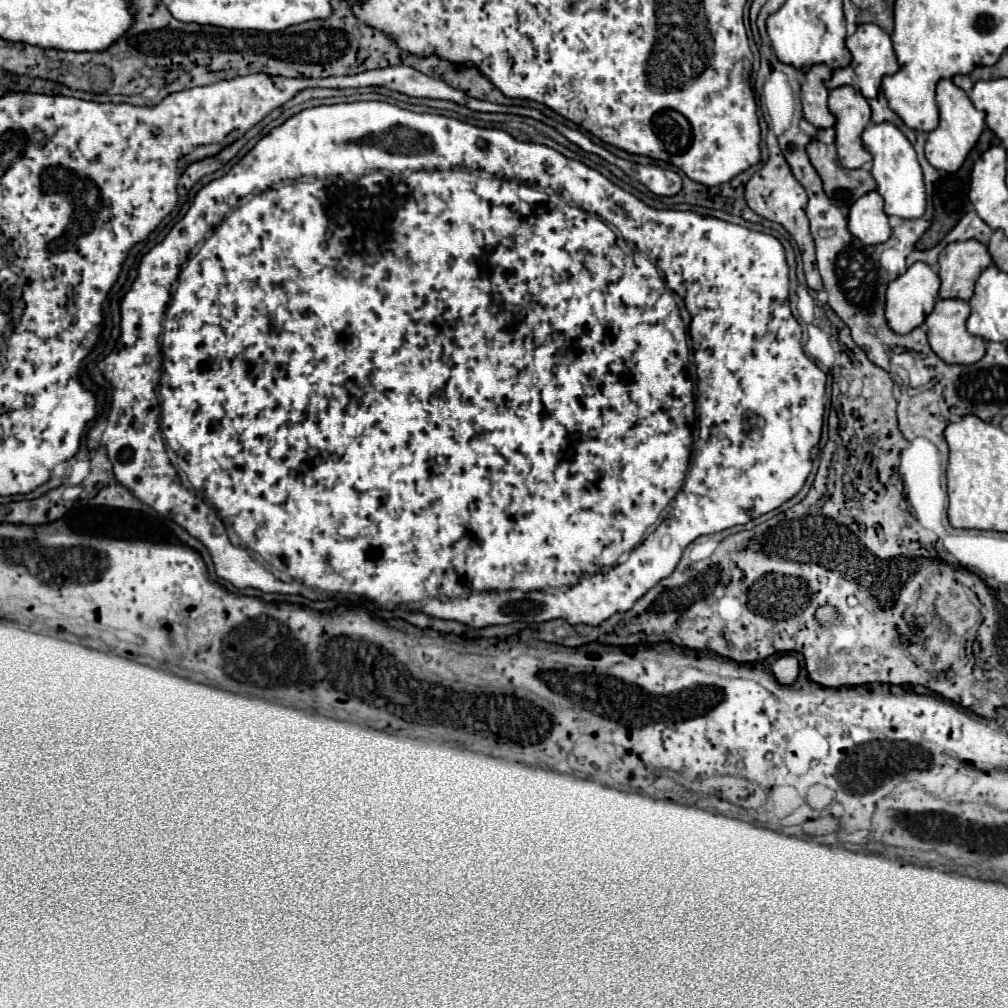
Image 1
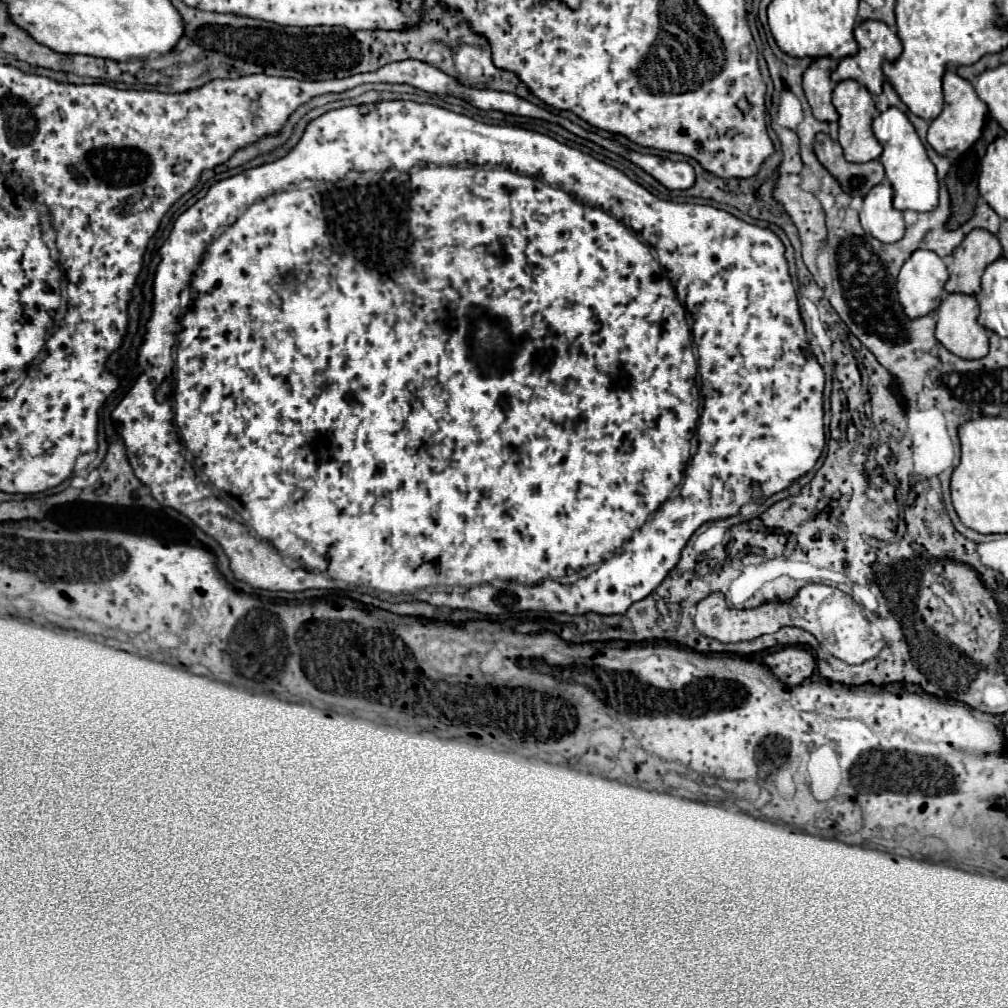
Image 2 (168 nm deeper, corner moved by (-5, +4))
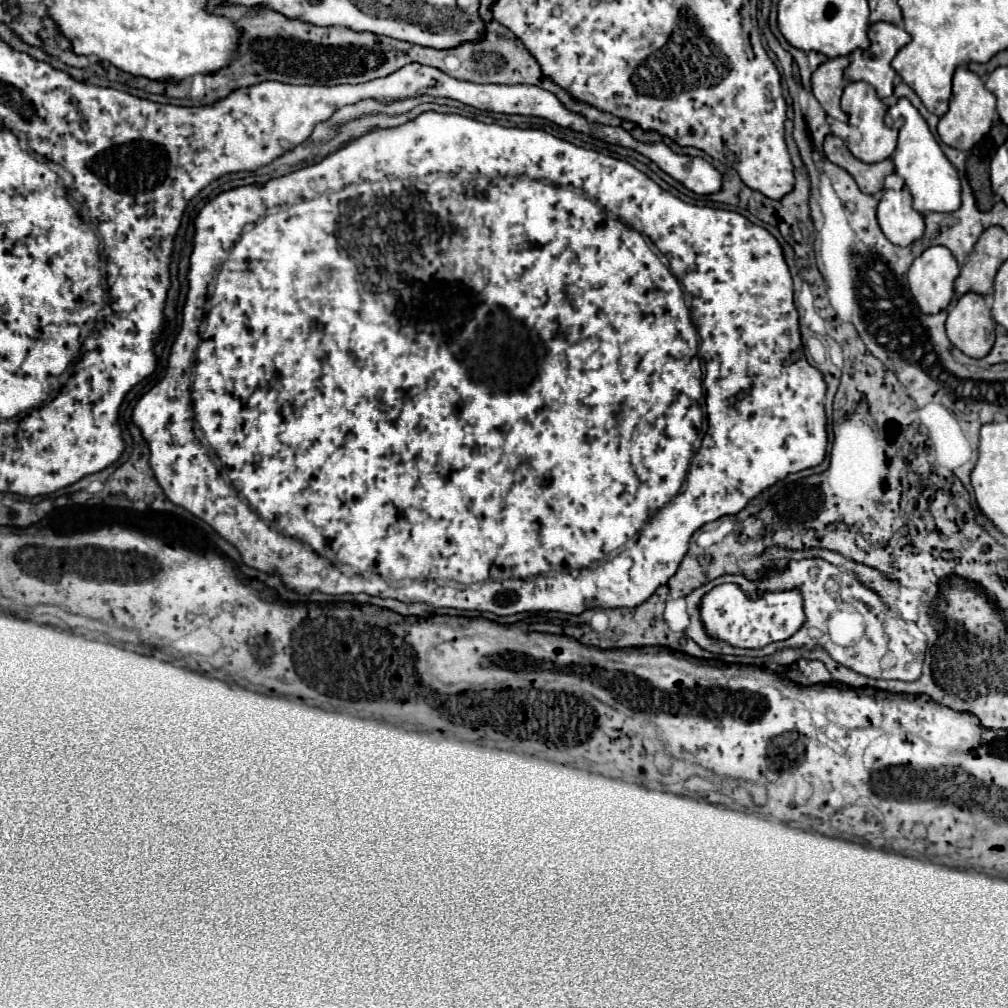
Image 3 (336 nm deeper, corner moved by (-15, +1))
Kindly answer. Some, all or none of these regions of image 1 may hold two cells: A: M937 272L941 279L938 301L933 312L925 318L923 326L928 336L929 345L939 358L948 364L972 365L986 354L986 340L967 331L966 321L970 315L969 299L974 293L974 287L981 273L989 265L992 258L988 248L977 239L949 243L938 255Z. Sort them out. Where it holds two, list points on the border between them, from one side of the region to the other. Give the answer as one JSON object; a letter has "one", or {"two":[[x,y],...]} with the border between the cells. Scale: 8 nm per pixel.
{"A":{"two":[[938,298],[960,298],[967,302]]}}

